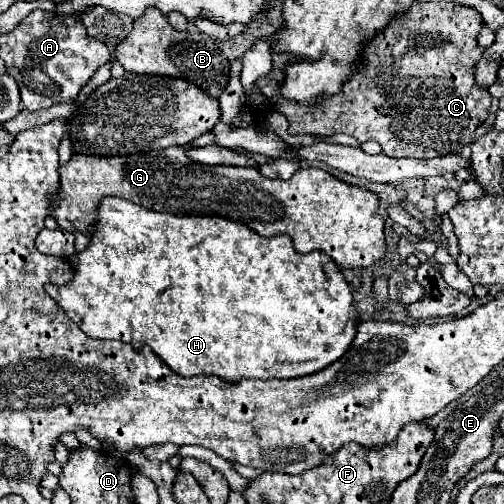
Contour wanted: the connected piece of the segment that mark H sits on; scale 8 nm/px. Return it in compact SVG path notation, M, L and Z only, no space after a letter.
M105 195L97 207L97 221L93 231L87 235L89 245L77 253L77 265L73 271L73 279L65 285L45 285L45 291L65 309L65 313L91 337L95 339L119 339L125 343L133 343L137 349L141 345L149 345L177 375L195 377L195 375L217 375L225 381L239 381L243 377L251 379L273 379L273 377L303 377L325 369L329 363L339 359L347 345L351 345L357 331L357 313L353 309L351 289L341 275L339 267L331 261L327 253L313 251L301 255L293 249L289 235L263 237L257 235L243 223L231 221L219 215L167 215L145 209L121 197Z

